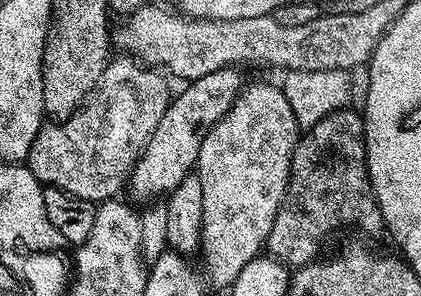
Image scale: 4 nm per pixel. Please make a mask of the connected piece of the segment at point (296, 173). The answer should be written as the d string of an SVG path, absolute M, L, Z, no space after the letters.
M354 108L334 109L321 123L313 123L313 127L306 130L295 144L293 159L291 160L291 174L287 190L283 196L281 207L273 219L273 227L267 236L266 252L276 261L283 262L288 267L302 267L310 265L320 256L319 248L323 240L334 229L359 228L363 233L383 233L385 226L383 216L379 210L377 199L373 195L373 187L367 170L367 156L365 155L365 135L363 134L362 112Z

